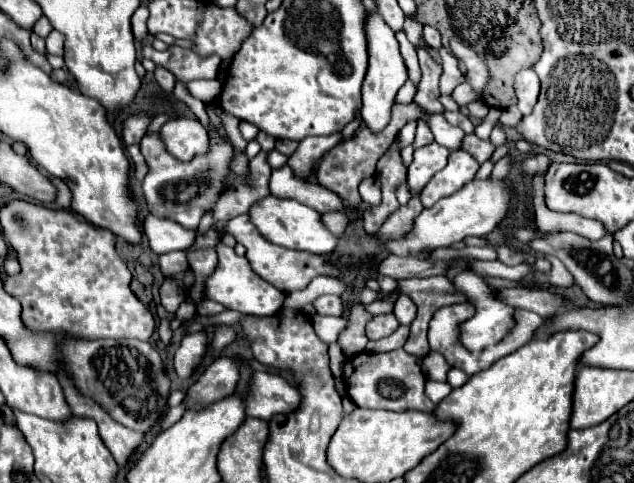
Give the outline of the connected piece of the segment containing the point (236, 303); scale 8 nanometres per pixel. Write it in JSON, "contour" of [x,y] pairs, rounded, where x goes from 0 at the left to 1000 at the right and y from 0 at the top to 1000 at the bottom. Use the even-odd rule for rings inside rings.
{"contour":[[[349,497],[342,501],[339,518],[345,530],[345,542],[342,542],[336,567],[323,584],[323,600],[320,600],[323,621],[349,625],[355,638],[368,638],[374,646],[399,646],[402,654],[431,654],[446,634],[450,609],[434,600],[434,592],[427,592],[424,584],[415,584],[415,576],[409,576],[396,559],[396,547],[390,542],[390,534],[374,530],[371,518],[361,513],[358,505],[352,505]]]}

